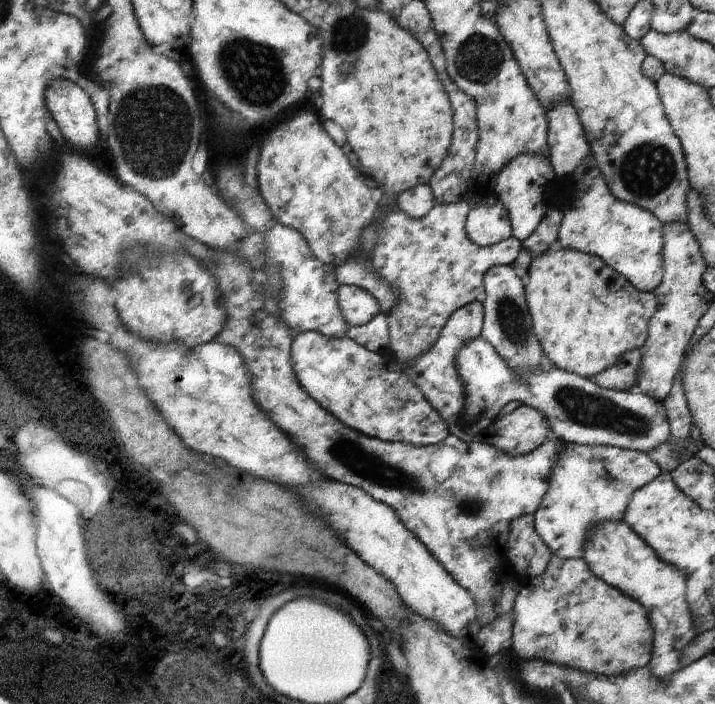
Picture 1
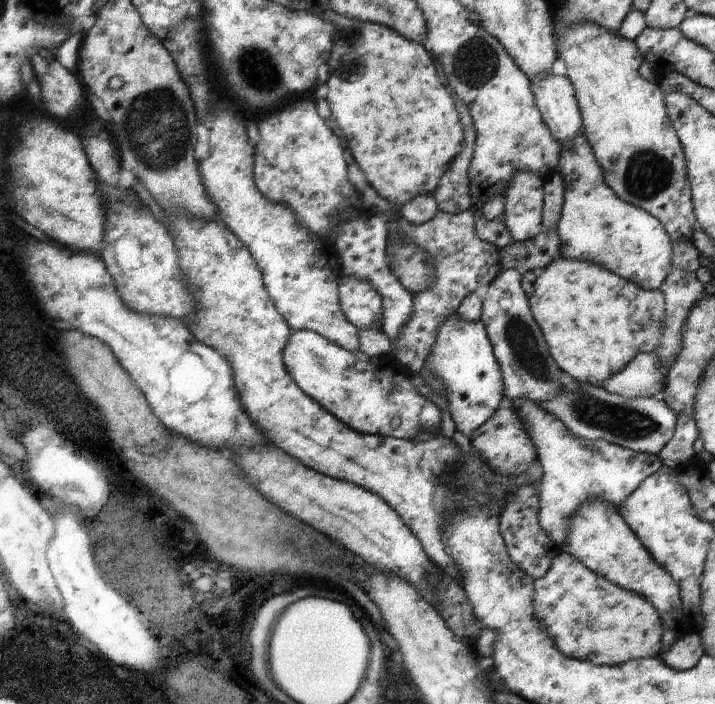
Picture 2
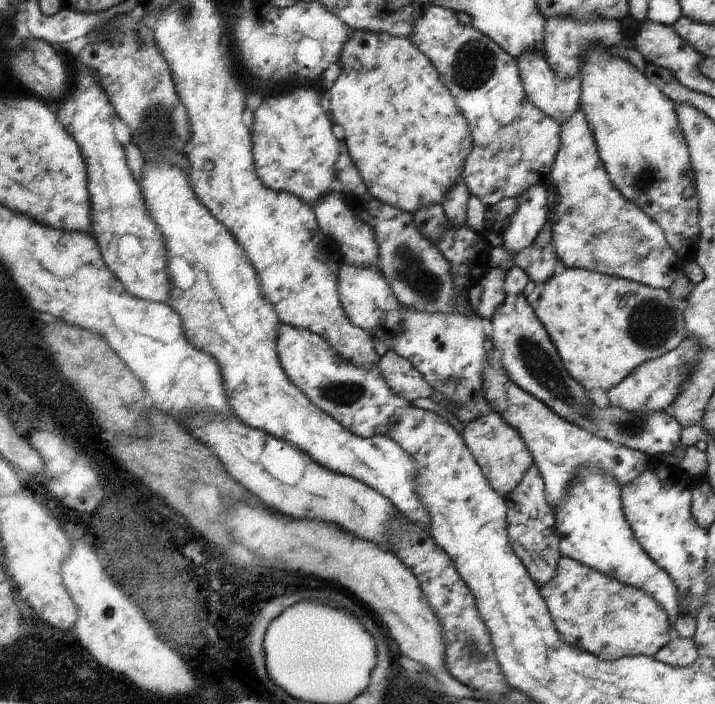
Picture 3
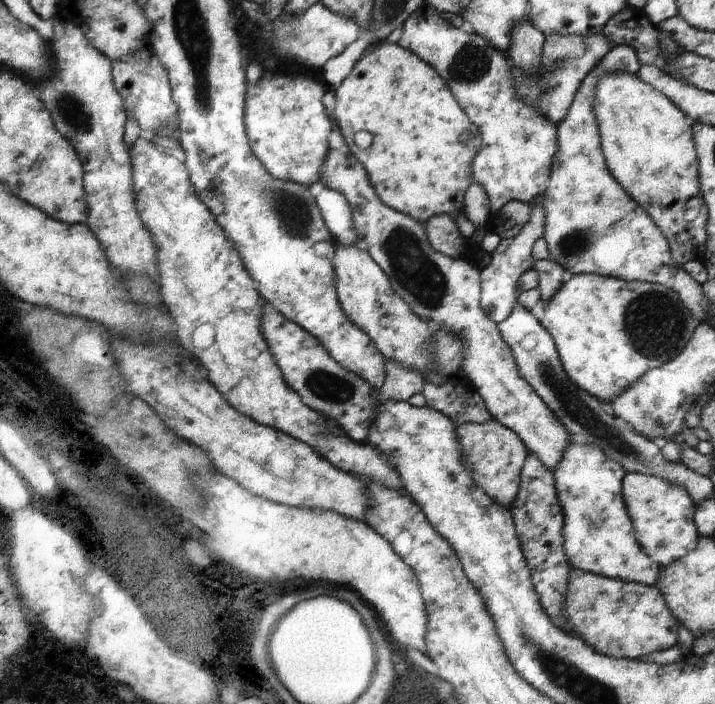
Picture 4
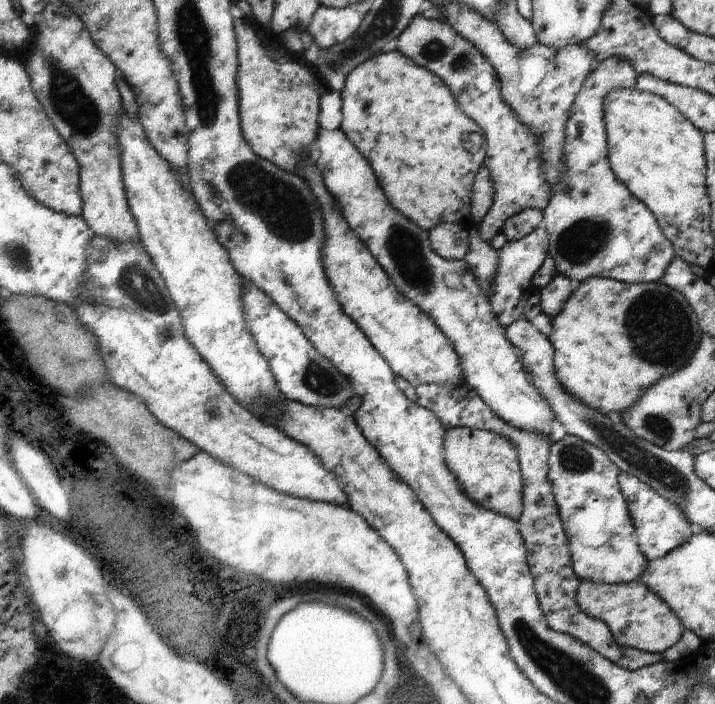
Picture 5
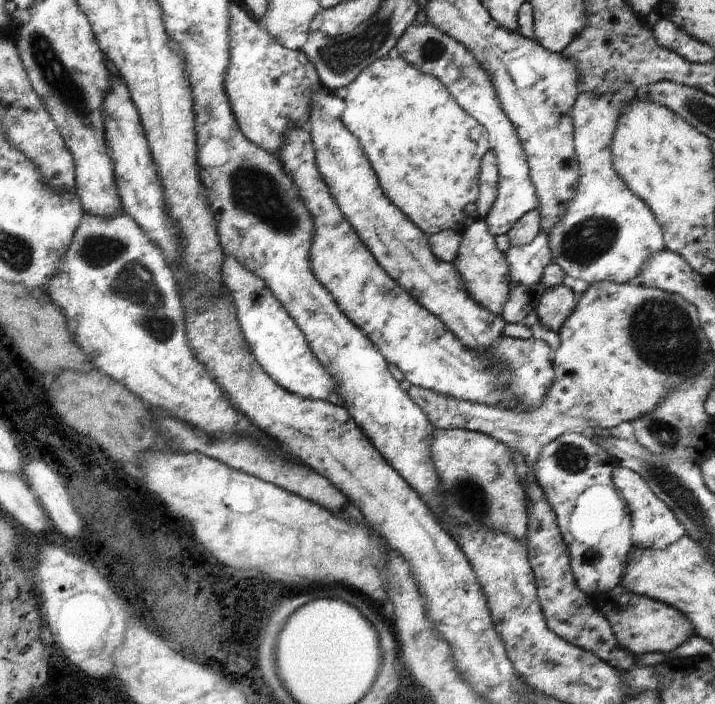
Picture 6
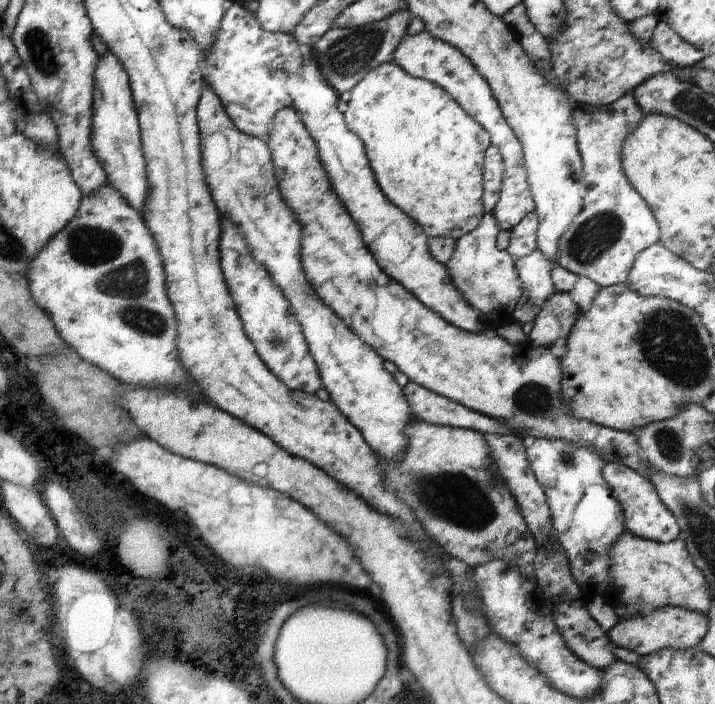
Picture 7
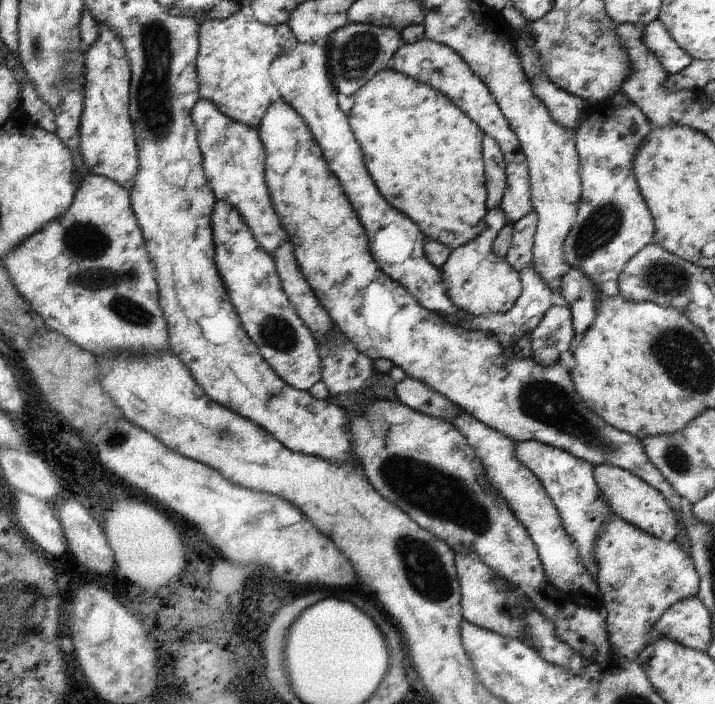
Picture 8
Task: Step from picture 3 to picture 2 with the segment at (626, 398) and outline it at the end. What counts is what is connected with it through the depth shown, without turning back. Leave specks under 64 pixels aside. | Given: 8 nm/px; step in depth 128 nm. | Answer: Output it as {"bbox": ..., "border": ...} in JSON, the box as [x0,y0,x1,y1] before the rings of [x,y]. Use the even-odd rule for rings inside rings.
{"bbox":[600,353,664,399],"border":[[[638,353],[619,372],[600,383],[600,388],[627,399],[659,398],[664,378],[662,367],[652,353]]]}

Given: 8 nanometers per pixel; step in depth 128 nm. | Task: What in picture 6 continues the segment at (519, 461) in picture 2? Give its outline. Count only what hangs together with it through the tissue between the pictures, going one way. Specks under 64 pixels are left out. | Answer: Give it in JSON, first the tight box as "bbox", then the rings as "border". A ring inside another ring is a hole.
{"bbox":[431,429,527,546],"border":[[[434,429],[431,434],[431,462],[433,470],[437,472],[439,484],[437,486],[437,500],[442,499],[443,514],[433,514],[439,526],[445,529],[447,534],[453,536],[449,530],[451,524],[467,526],[469,530],[481,530],[481,528],[491,528],[509,534],[515,538],[519,544],[526,546],[525,532],[527,532],[527,500],[524,495],[524,485],[515,474],[515,464],[509,454],[509,449],[502,442],[497,442],[491,436],[467,429]]]}

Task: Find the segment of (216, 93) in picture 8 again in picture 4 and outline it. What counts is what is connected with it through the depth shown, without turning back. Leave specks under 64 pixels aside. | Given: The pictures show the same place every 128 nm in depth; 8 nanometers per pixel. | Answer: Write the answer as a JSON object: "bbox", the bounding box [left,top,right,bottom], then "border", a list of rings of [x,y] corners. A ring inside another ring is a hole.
{"bbox":[244,76,331,187],"border":[[[271,76],[269,80],[259,78],[255,83],[246,82],[244,125],[249,148],[261,166],[273,178],[283,182],[295,182],[310,187],[319,180],[321,164],[327,154],[327,136],[331,132],[331,122],[321,105],[321,98],[328,89],[319,82],[305,76]]]}

